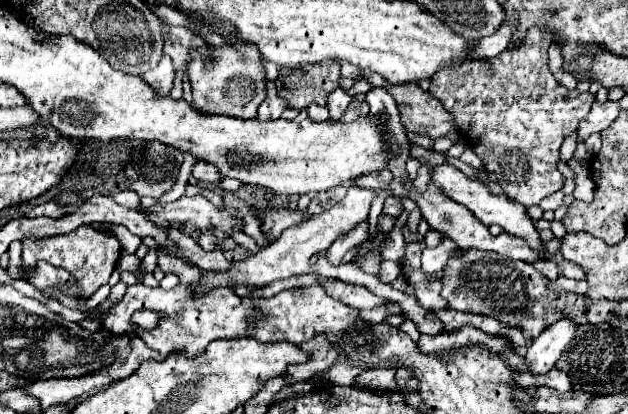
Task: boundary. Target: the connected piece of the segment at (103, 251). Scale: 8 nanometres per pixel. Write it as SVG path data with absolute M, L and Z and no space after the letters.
M80 225L76 231L68 235L46 237L46 239L22 239L22 263L26 263L26 267L34 267L34 263L38 261L48 261L54 267L70 271L70 275L74 275L78 283L78 297L86 299L108 283L120 255L122 247L118 239L110 231L96 229L92 225Z

